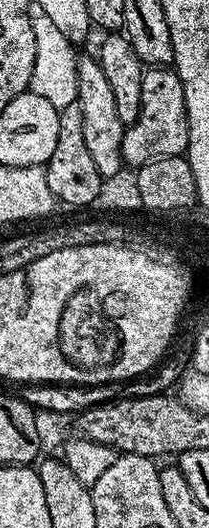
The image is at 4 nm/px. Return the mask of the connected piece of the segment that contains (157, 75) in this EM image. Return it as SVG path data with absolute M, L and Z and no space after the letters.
M151 65L142 71L142 103L140 115L126 126L122 140L122 159L127 166L141 167L157 157L180 157L188 147L190 124L184 103L182 75L177 69Z

